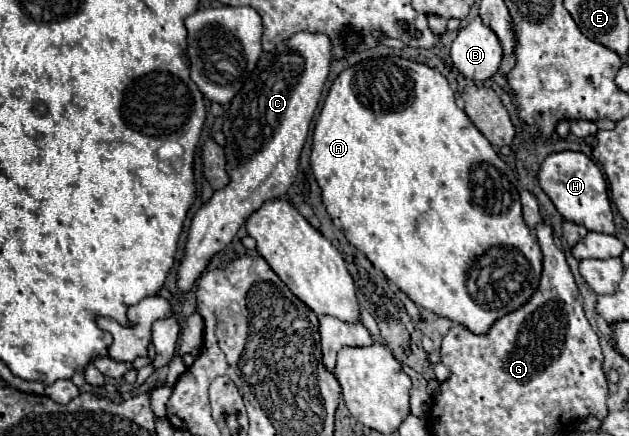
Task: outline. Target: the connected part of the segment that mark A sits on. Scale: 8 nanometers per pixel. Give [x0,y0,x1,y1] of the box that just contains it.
[310,57,542,333]

